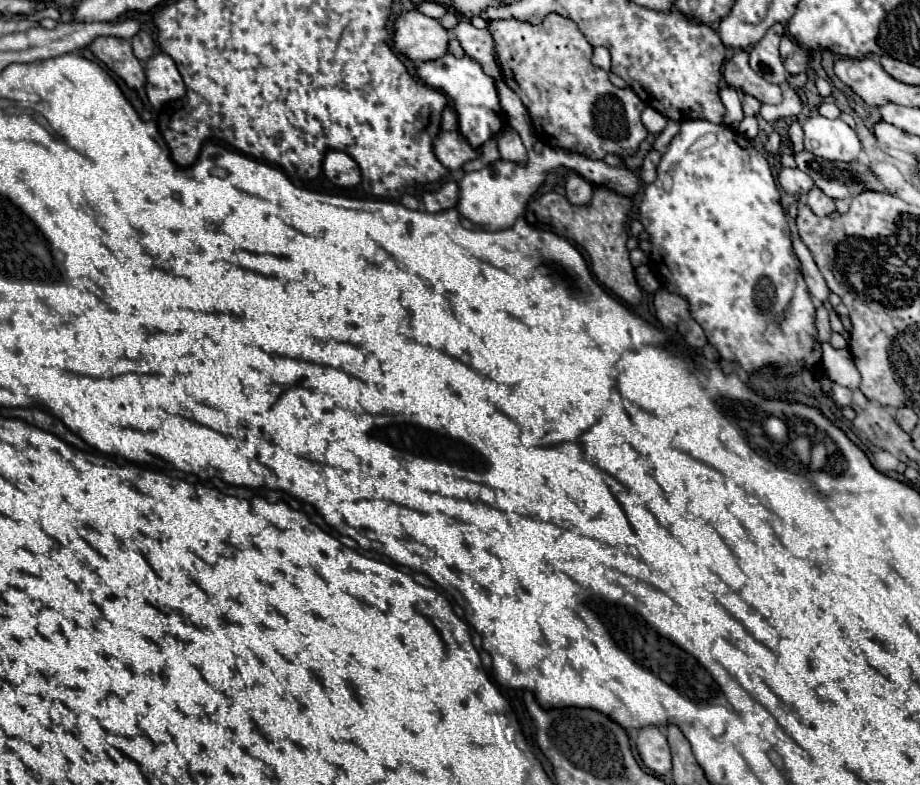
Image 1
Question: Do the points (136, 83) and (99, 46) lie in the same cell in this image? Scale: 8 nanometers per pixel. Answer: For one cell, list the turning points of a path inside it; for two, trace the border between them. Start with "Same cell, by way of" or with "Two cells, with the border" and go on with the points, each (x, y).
Same cell, by way of (115, 64)

